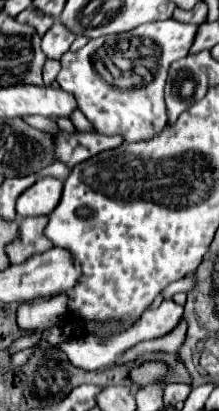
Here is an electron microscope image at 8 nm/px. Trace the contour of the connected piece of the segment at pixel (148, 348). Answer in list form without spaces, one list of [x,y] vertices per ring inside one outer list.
[[[181,322],[173,332],[169,332],[167,336],[163,338],[157,338],[157,340],[147,340],[147,342],[141,342],[137,346],[133,346],[131,350],[127,350],[119,362],[133,362],[139,358],[139,354],[143,352],[155,352],[155,350],[163,350],[163,352],[179,352],[183,340],[185,340],[185,330],[187,330],[187,324]]]

